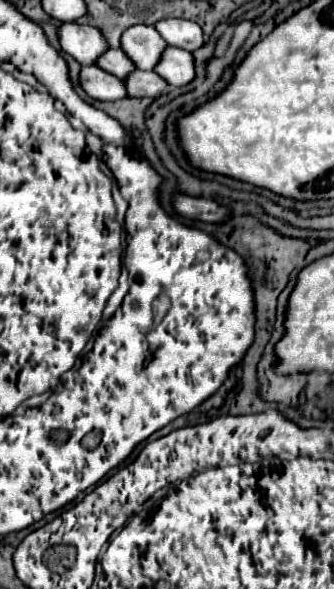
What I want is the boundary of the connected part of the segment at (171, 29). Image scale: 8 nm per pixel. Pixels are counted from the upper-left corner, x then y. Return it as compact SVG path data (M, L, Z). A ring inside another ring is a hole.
M162 19L154 25L154 29L162 35L162 39L172 45L172 47L180 47L186 51L196 51L198 47L202 47L204 39L202 39L202 29L198 23L194 21L186 21L186 19Z

